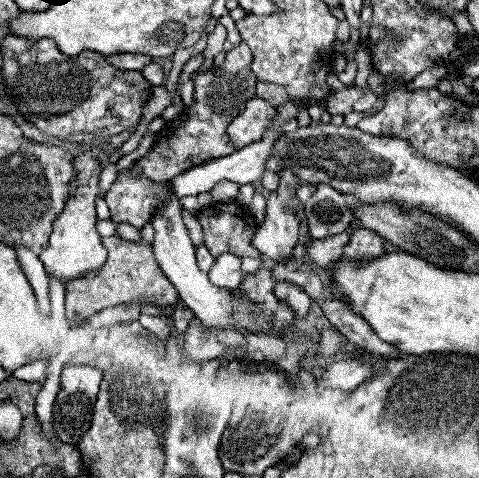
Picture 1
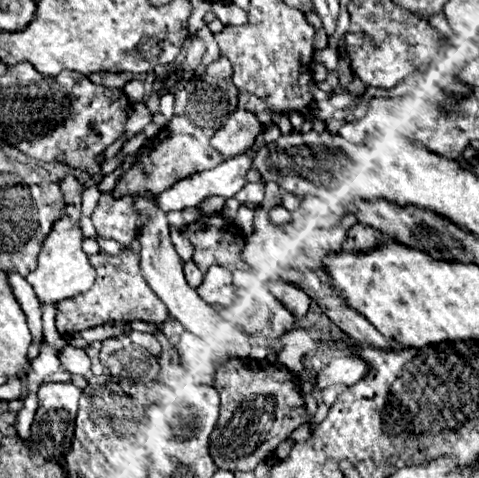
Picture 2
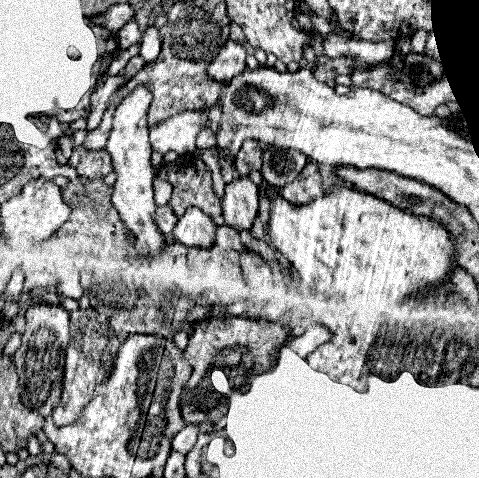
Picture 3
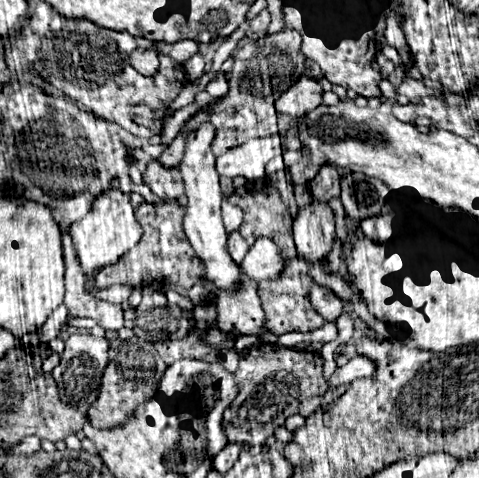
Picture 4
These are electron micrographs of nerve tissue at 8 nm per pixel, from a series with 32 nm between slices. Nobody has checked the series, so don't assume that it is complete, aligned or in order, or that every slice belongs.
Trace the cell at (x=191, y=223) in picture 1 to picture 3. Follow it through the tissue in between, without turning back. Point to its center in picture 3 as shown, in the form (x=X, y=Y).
(x=163, y=192)

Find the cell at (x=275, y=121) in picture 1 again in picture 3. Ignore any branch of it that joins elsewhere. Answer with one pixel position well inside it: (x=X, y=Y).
(x=180, y=132)

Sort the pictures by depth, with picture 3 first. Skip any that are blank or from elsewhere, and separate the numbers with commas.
3, 4, 2, 1

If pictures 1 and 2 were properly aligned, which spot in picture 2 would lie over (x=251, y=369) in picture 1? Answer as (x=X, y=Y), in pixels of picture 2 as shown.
(x=252, y=367)

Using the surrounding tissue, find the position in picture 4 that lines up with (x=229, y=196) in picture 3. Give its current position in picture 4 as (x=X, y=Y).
(x=303, y=227)

